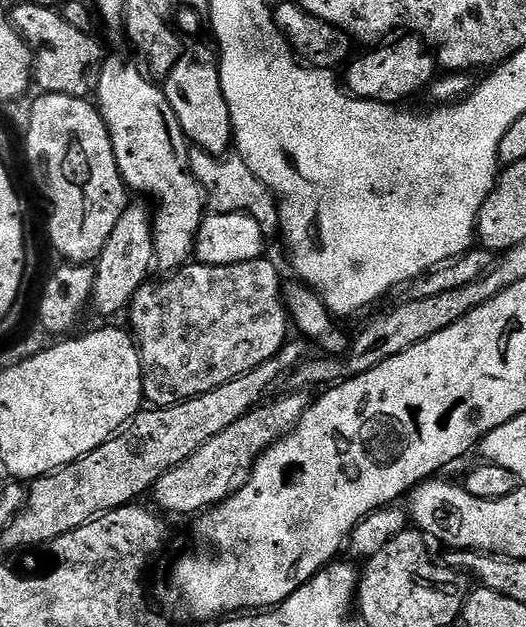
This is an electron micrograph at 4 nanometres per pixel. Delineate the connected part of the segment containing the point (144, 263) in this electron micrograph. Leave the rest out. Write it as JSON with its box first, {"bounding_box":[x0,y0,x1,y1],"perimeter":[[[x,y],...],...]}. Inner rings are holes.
{"bounding_box":[91,206,155,315],"perimeter":[[[128,206],[123,212],[121,221],[113,233],[109,233],[109,241],[105,241],[105,249],[94,264],[95,284],[91,294],[91,307],[99,315],[119,315],[130,308],[137,289],[148,282],[150,271],[155,261],[155,242],[153,241],[152,216],[143,207]]]}

